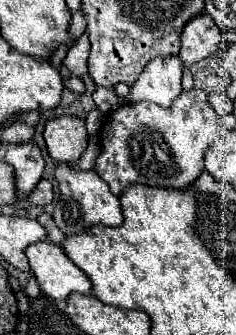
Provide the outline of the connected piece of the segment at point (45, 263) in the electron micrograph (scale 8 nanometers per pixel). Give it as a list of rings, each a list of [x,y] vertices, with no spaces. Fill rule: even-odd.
[[[39,242],[27,248],[25,256],[41,286],[41,292],[55,300],[67,300],[69,294],[89,294],[91,280],[83,274],[53,242]]]

